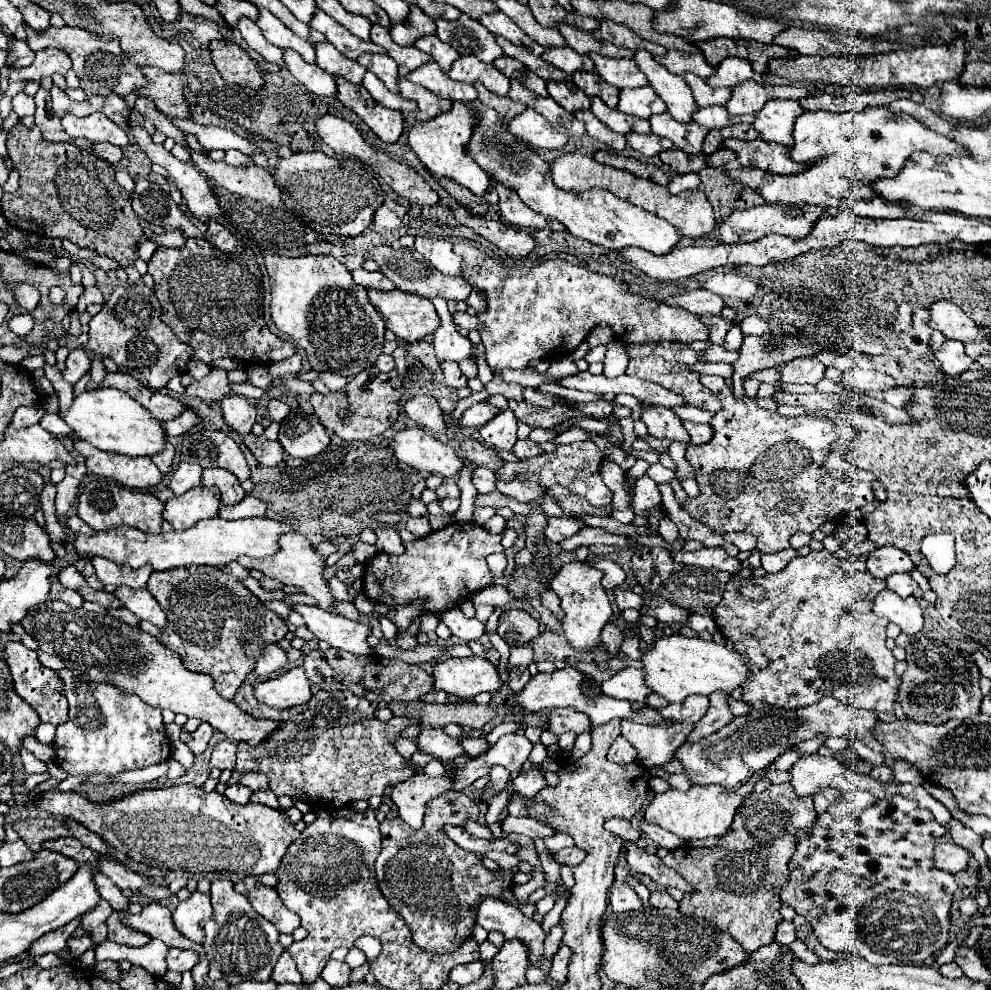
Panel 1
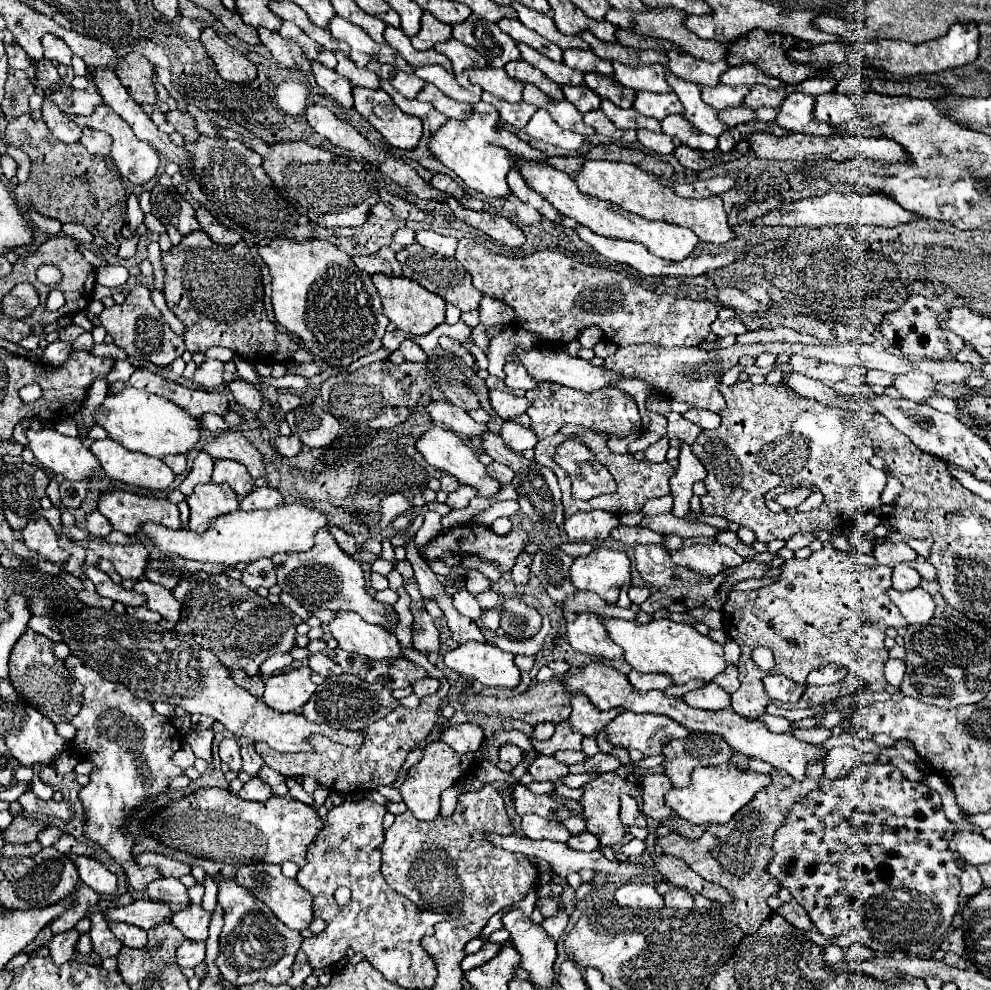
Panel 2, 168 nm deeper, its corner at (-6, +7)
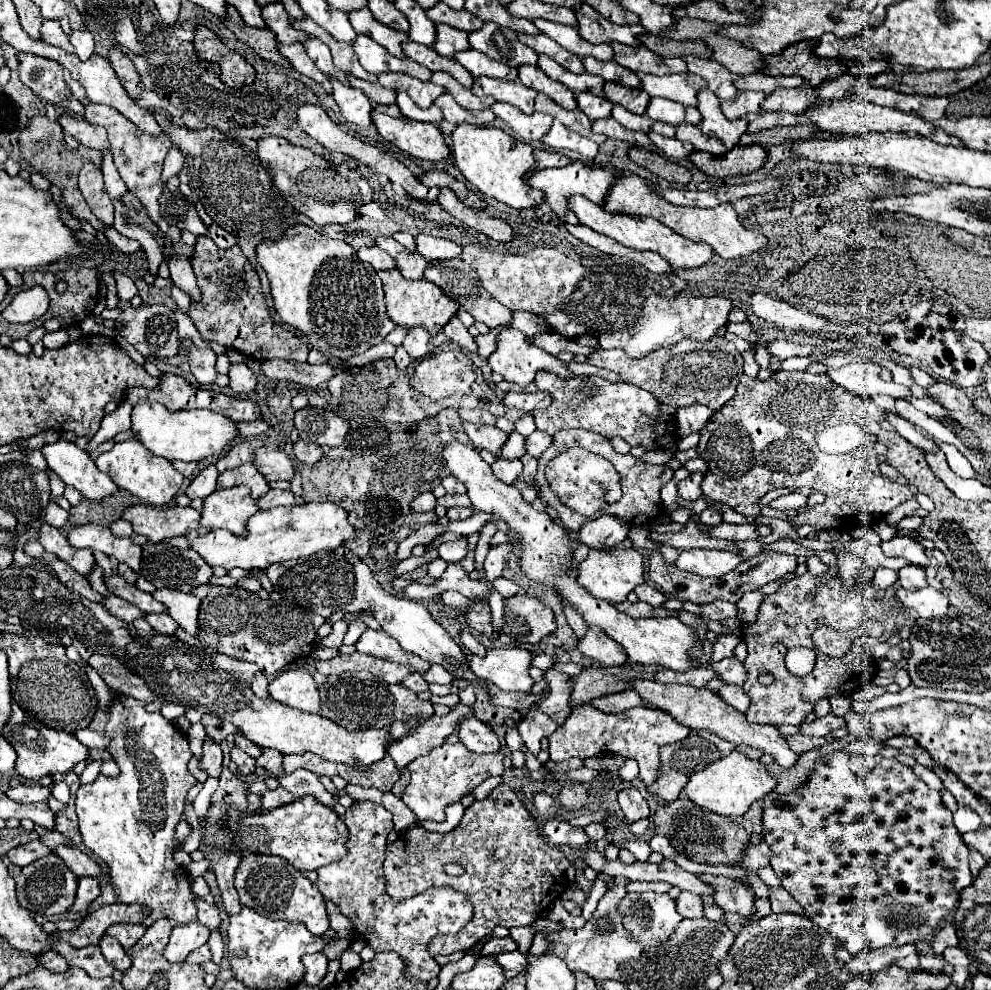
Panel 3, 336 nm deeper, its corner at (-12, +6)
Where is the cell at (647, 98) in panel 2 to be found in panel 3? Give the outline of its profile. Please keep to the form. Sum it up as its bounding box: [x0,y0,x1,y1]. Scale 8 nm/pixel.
[647,97,701,127]

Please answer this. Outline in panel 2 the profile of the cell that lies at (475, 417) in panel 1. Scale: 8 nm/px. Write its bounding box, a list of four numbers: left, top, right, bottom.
[489,390,529,420]

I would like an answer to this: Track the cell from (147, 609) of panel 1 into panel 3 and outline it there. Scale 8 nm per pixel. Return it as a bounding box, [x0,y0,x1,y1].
[153,587,201,637]

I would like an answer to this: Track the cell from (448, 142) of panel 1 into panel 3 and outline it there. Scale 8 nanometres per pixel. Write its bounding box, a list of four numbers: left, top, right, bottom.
[453,123,569,209]

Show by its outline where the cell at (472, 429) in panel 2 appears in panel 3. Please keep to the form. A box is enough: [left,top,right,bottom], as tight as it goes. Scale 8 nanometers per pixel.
[463,423,509,457]

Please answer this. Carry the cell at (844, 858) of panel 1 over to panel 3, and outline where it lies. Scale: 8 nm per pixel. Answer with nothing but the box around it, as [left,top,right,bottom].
[763,751,973,955]

